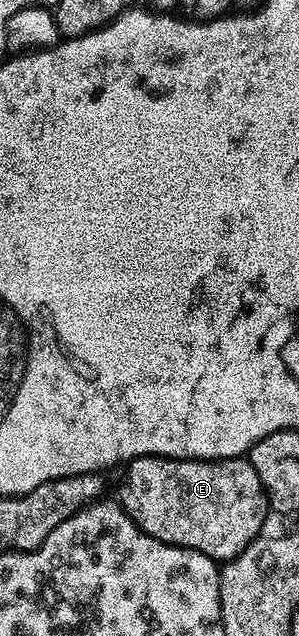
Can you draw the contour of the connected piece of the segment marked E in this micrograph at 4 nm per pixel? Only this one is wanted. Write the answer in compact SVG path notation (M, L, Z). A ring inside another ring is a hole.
M140 455L137 459L130 459L124 468L125 480L121 483L121 496L119 502L121 508L131 517L131 521L143 533L147 533L151 537L155 537L164 543L170 543L176 547L190 547L199 553L203 553L207 557L211 557L214 561L228 561L242 551L245 546L258 538L262 534L261 526L265 523L265 514L270 514L271 508L269 500L265 498L265 490L259 481L259 473L255 473L255 469L250 465L248 458L238 457L236 459L219 459L212 457L166 457L163 455Z

